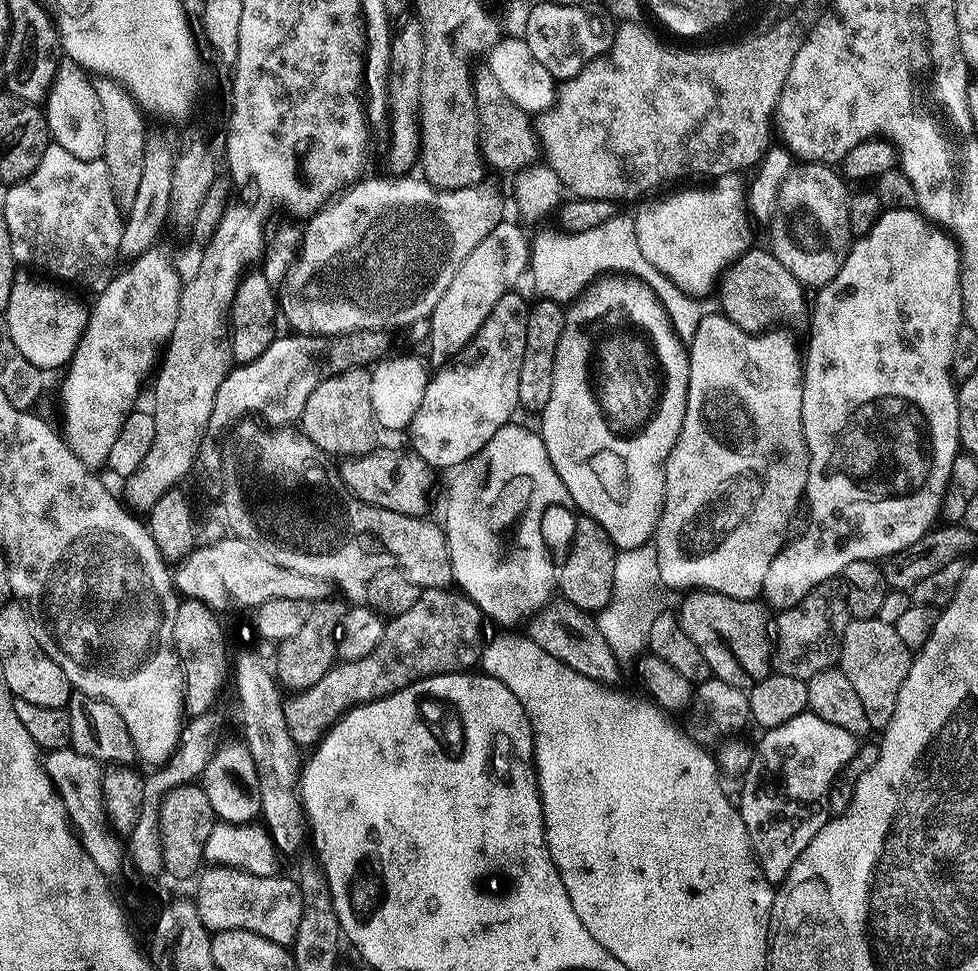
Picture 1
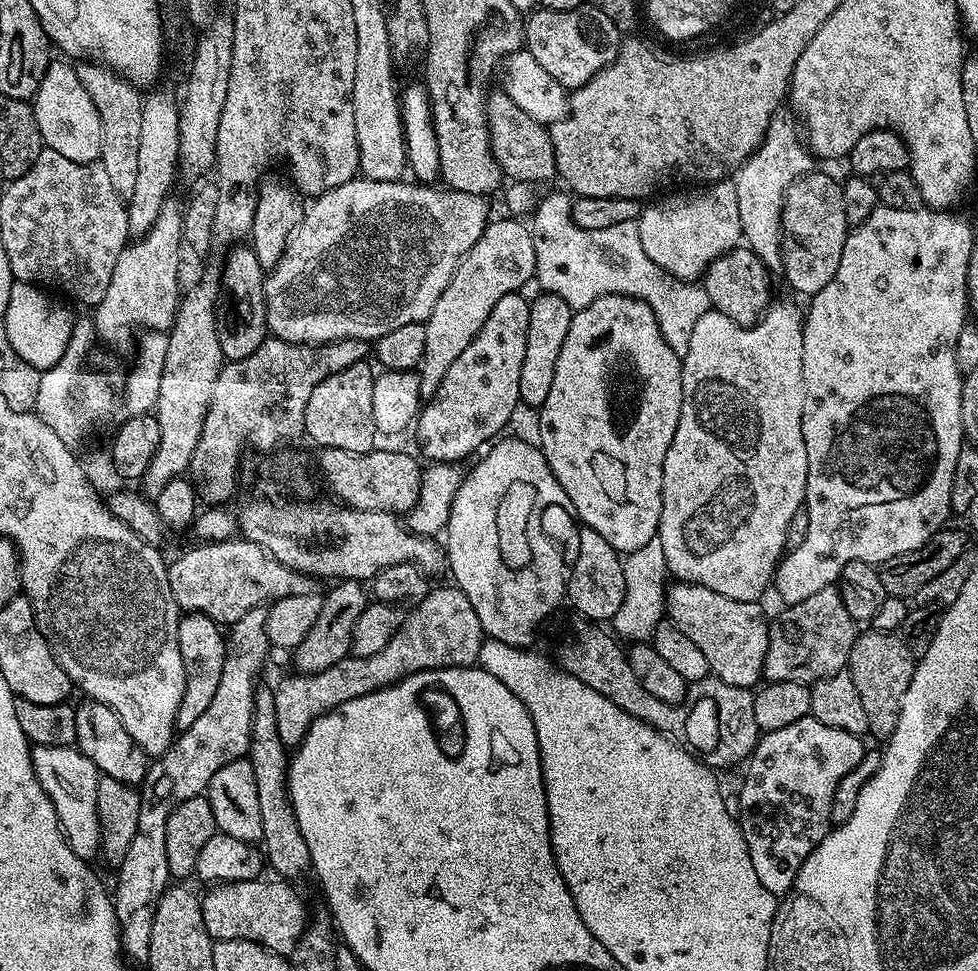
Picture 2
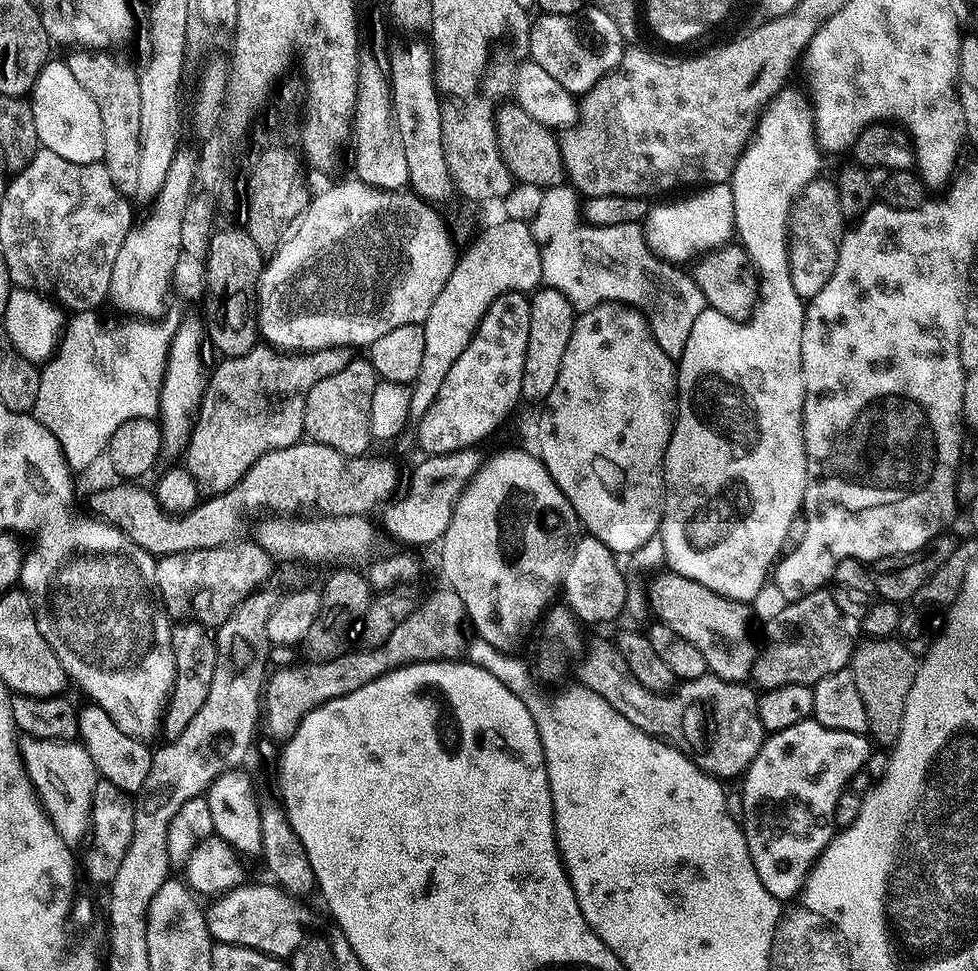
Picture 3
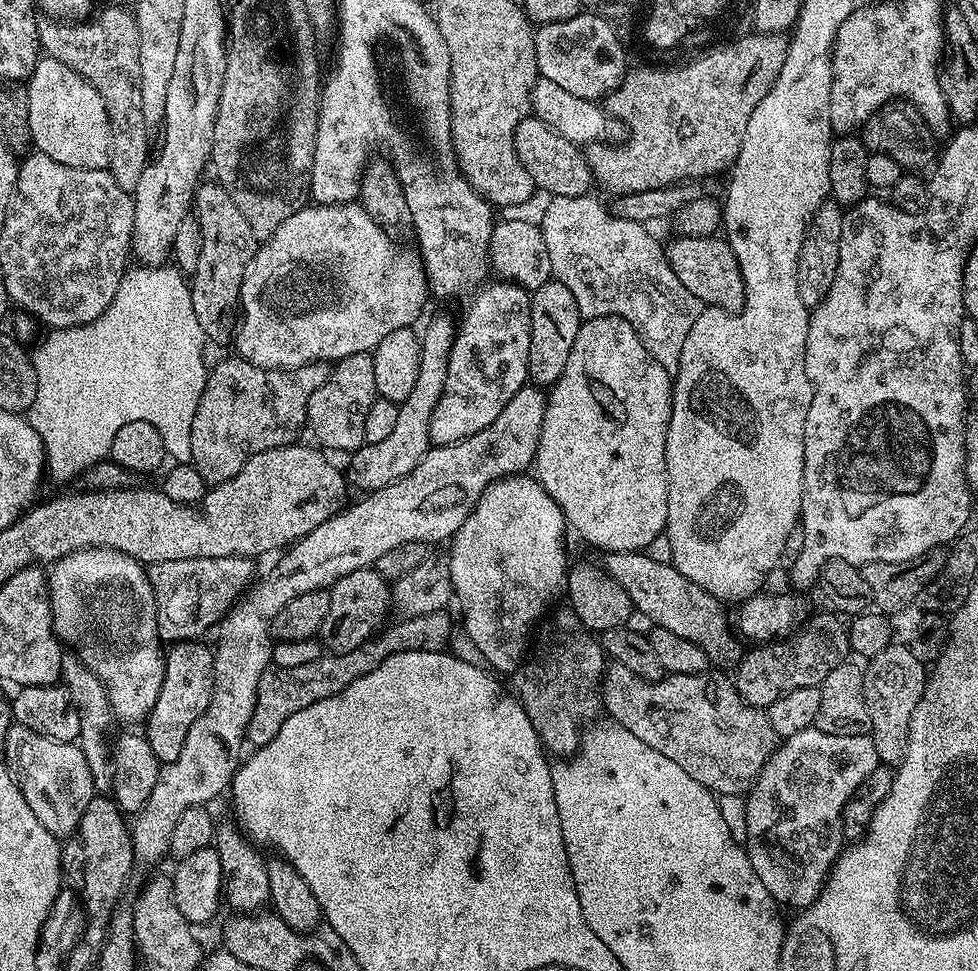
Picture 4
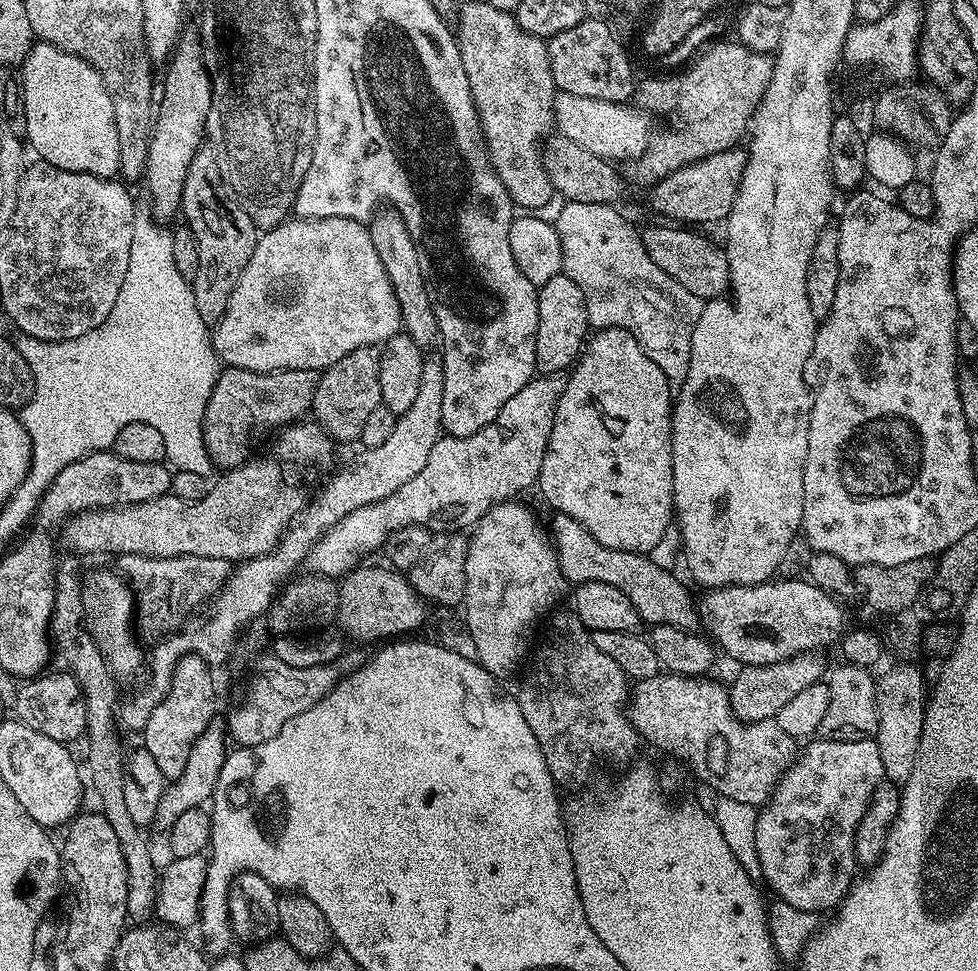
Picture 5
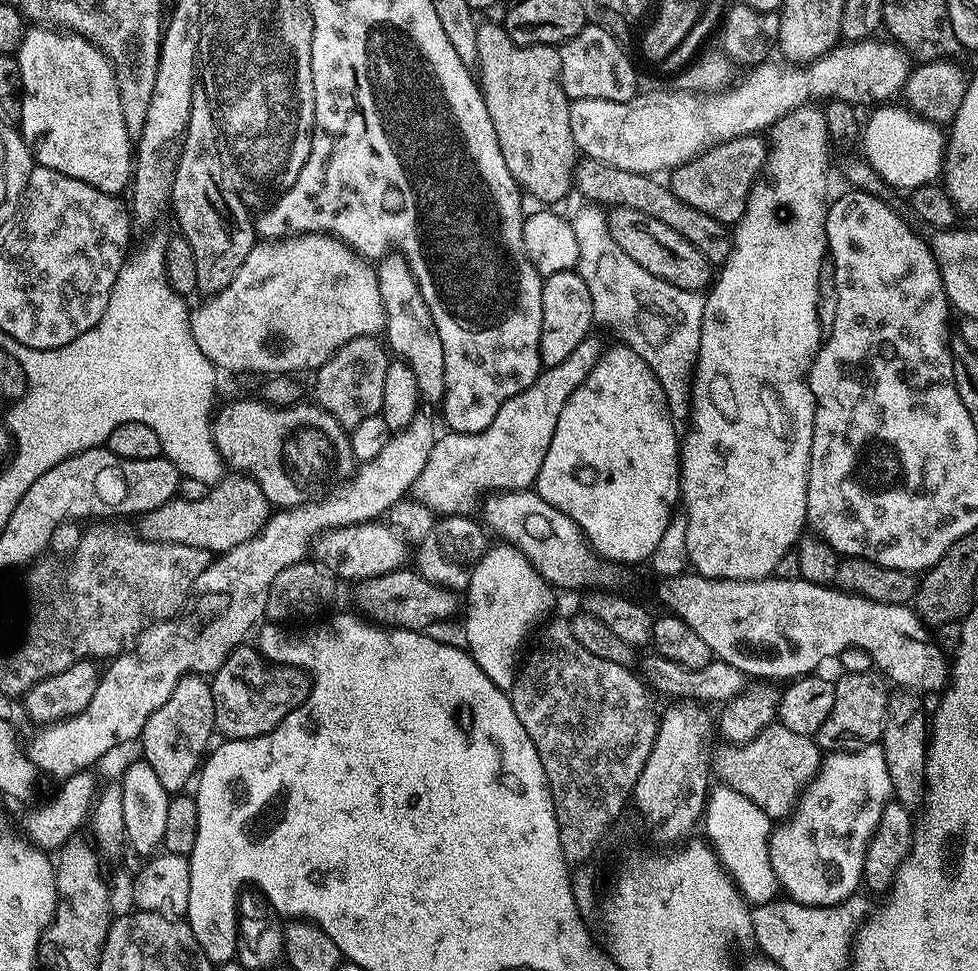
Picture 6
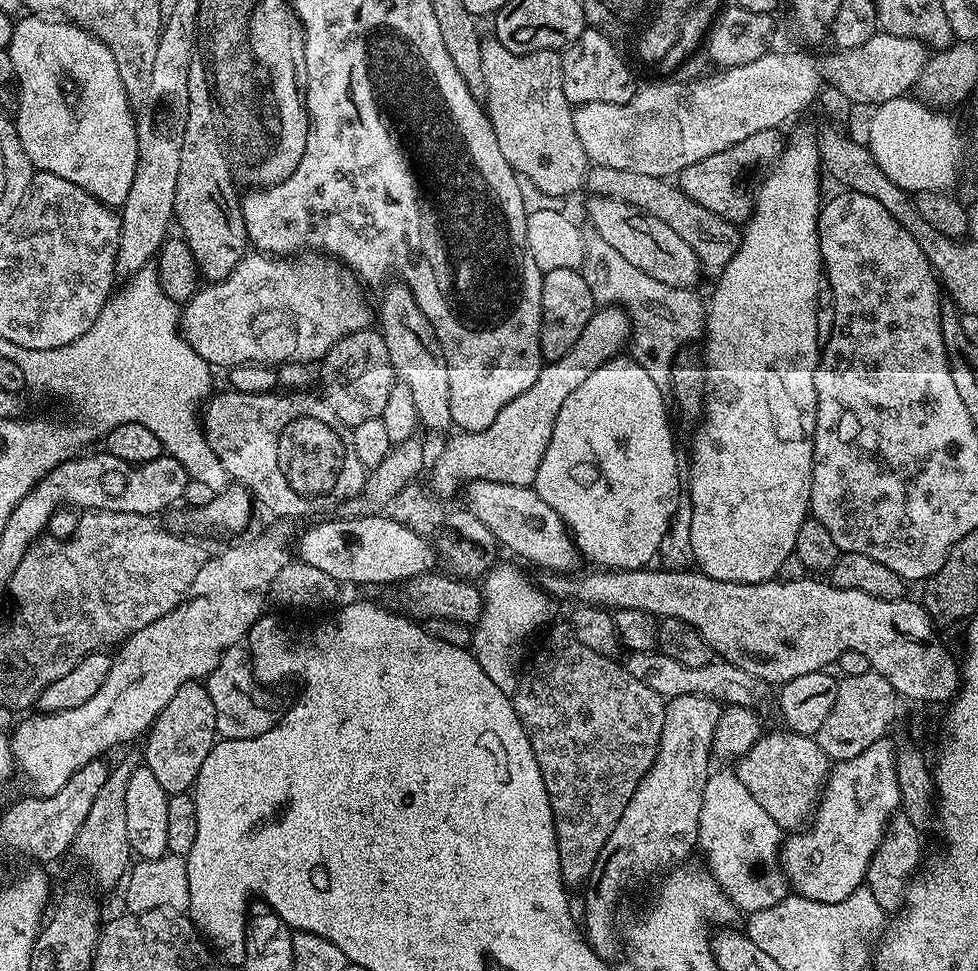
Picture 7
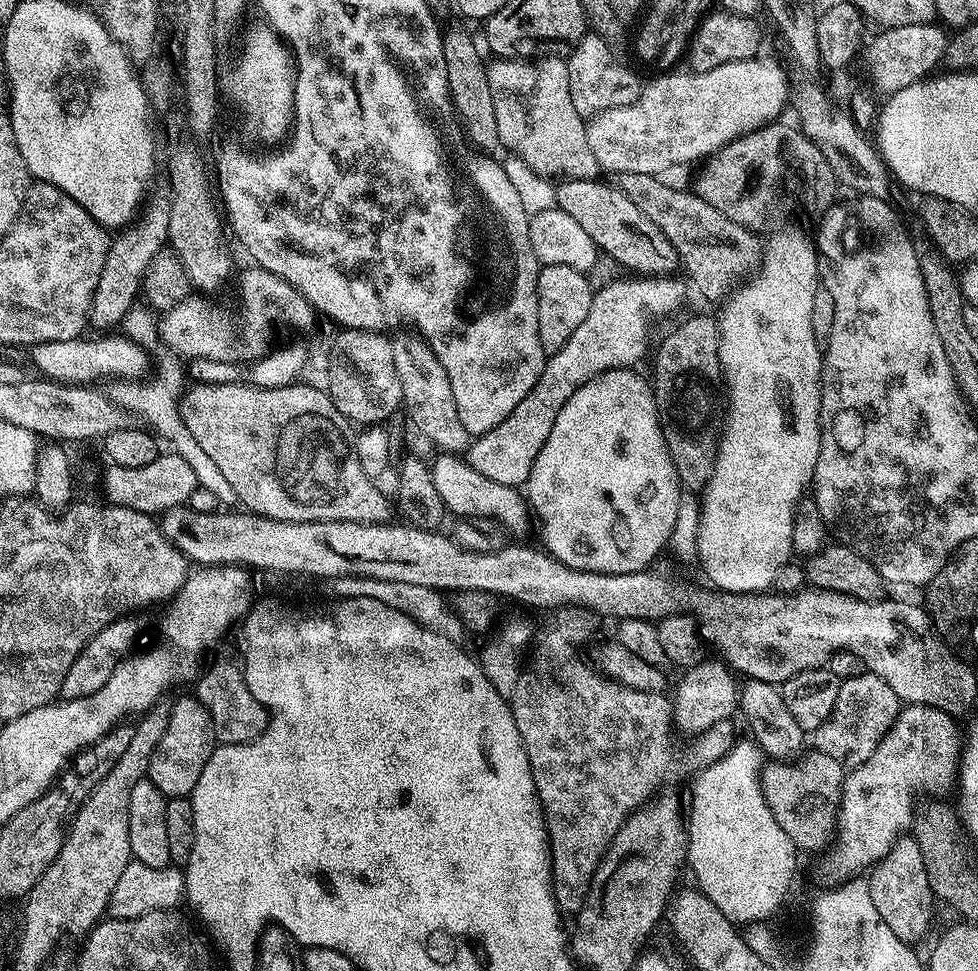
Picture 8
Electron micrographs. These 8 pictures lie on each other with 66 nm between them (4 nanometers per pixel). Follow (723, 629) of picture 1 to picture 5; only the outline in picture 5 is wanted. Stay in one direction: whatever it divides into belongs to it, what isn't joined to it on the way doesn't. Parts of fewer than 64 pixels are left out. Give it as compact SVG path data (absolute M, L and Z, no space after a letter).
M553 515L550 524L550 539L556 549L558 566L565 581L575 586L586 582L606 582L606 586L614 586L622 590L626 598L638 610L641 621L645 625L669 624L689 630L698 624L698 604L688 593L688 588L663 564L655 564L651 555L630 550L614 550L610 546L602 546L580 525L569 516Z

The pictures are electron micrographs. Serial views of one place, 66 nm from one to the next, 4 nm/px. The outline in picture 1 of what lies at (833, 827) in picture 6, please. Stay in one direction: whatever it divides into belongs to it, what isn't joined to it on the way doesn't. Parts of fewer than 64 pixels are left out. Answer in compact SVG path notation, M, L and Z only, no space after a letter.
M809 711L798 714L798 718L790 718L790 722L782 722L782 726L767 729L761 736L764 737L760 741L755 741L752 761L742 777L744 785L740 788L738 807L762 874L773 886L778 886L802 850L810 846L822 826L828 823L828 793L833 791L836 775L839 772L841 775L842 770L847 769L850 758L854 758L858 740L850 734L850 730L842 730Z

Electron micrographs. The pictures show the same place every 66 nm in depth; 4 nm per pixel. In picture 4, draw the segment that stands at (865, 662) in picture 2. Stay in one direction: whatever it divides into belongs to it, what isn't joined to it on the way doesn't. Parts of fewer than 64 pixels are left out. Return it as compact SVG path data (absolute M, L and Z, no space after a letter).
M892 642L881 653L874 654L867 661L864 673L864 693L866 706L870 710L872 727L870 735L874 742L874 750L881 764L899 765L906 754L908 735L910 734L910 718L914 718L914 706L922 698L922 690L926 679L926 665L918 662L914 654L910 654L907 643Z

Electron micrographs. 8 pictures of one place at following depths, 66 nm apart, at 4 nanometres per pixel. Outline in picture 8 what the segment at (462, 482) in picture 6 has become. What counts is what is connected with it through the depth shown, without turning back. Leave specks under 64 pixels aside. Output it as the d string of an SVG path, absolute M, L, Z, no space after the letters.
M628 278L618 280L597 291L590 302L590 314L562 350L545 359L544 369L534 382L530 394L510 410L510 414L494 430L475 437L466 449L466 459L478 474L513 486L527 485L534 458L542 454L546 438L558 418L558 410L566 406L570 394L586 382L598 378L612 368L632 368L648 352L648 311L666 312L678 305L684 288L676 278Z

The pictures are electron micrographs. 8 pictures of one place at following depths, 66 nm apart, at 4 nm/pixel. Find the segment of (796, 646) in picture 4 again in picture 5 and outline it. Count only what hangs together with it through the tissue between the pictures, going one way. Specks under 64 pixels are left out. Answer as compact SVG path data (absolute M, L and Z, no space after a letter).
M800 652L782 662L743 665L728 688L733 714L746 724L775 718L778 710L782 710L782 706L786 706L790 698L795 698L801 690L806 690L806 686L821 683L826 667L818 657L816 652Z

